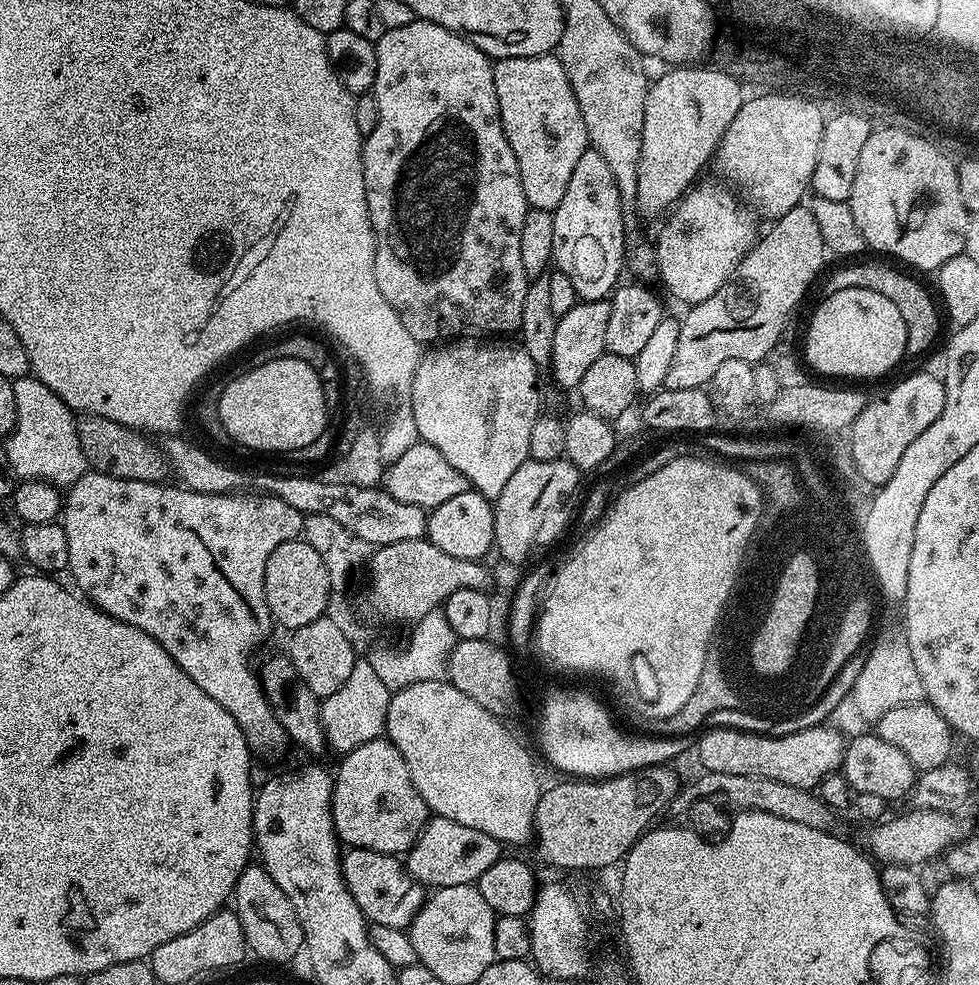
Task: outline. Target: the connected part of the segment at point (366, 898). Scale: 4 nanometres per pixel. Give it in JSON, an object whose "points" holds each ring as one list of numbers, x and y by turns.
{"points":[[348,848,343,853,340,865,346,886,354,902,358,902,358,910,362,910,365,920,378,926,407,929,424,904,426,888,408,873,401,861,399,864,396,860,399,859,392,854]]}

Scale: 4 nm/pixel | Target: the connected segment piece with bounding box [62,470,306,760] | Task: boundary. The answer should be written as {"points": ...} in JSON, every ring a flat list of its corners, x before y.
{"points":[[88,470,67,491,66,499,62,504,62,523,66,530,66,546,70,546,70,562,67,571,72,572,73,578,76,579,75,587,101,612,118,618,154,637,162,646,162,650,166,650,166,654,170,654,170,658,174,658,174,662,178,662,182,671,190,674,190,678,196,685,202,690,206,690,206,694,210,694,210,698,214,698,214,702,218,702,218,706,222,706,222,710,226,710,226,714,230,714,230,718,234,718,234,722,238,722,253,757,260,759,261,756,264,760,276,760,279,756,286,755,288,748,290,749,290,741,266,698,264,687,260,684,260,677,254,664,252,668,252,655,263,646,264,639,271,634,272,628,274,629,272,611,268,609,266,590,264,589,266,558,270,558,270,554,274,554,274,550,278,550,278,546,282,546,282,542,295,540,303,533,300,531,303,530,304,523,306,523,304,513,294,510,294,506,290,506,287,502,282,502,282,498,267,494,245,494,243,491,227,492,226,494,191,492,189,488,177,486,172,482,158,484,138,482,130,478,114,478,110,474]]}

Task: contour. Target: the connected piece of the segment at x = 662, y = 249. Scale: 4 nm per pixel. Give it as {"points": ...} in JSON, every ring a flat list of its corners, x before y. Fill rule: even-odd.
{"points":[[700,182,689,188,667,213,660,233,654,236,659,283,664,283,665,290,674,299,681,300,684,306,706,302,718,286,732,277,740,259,758,239,757,217,753,209,748,206,740,208,737,193,720,184]]}

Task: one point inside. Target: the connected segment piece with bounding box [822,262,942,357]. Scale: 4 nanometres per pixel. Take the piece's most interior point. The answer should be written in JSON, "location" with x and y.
{"location":[922,319]}

